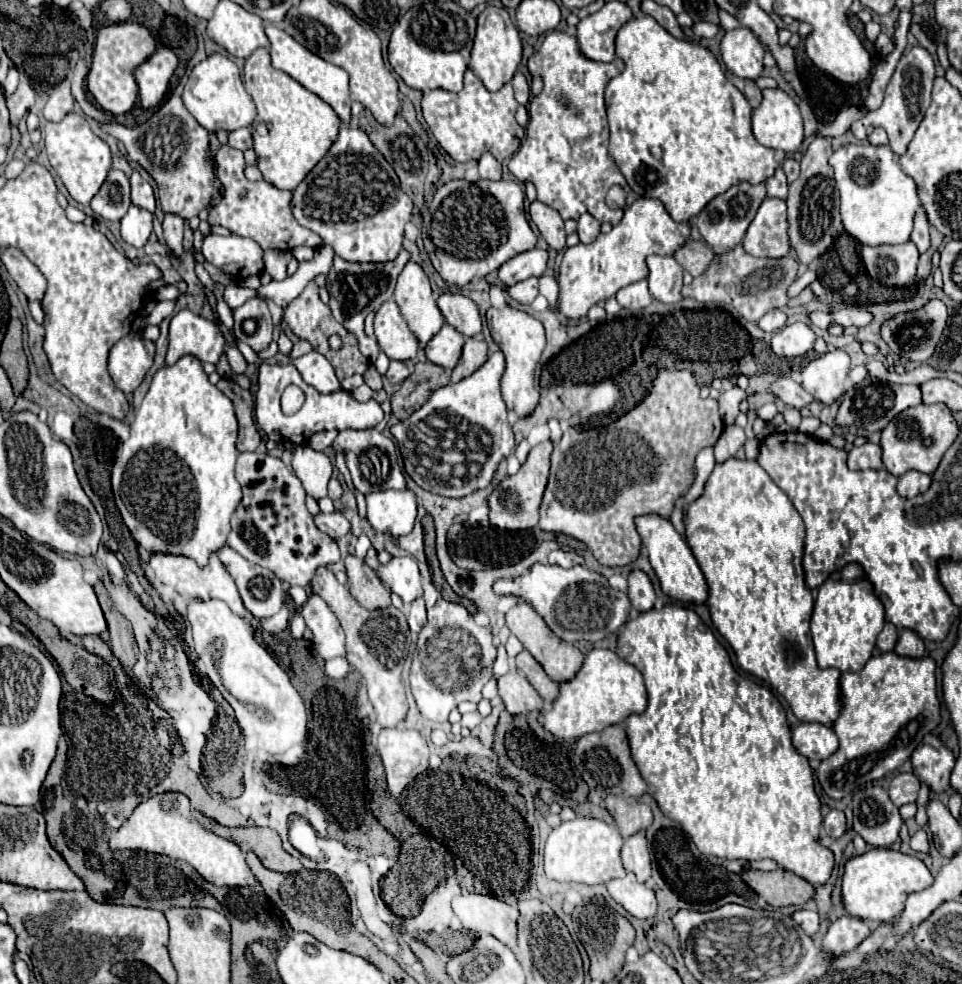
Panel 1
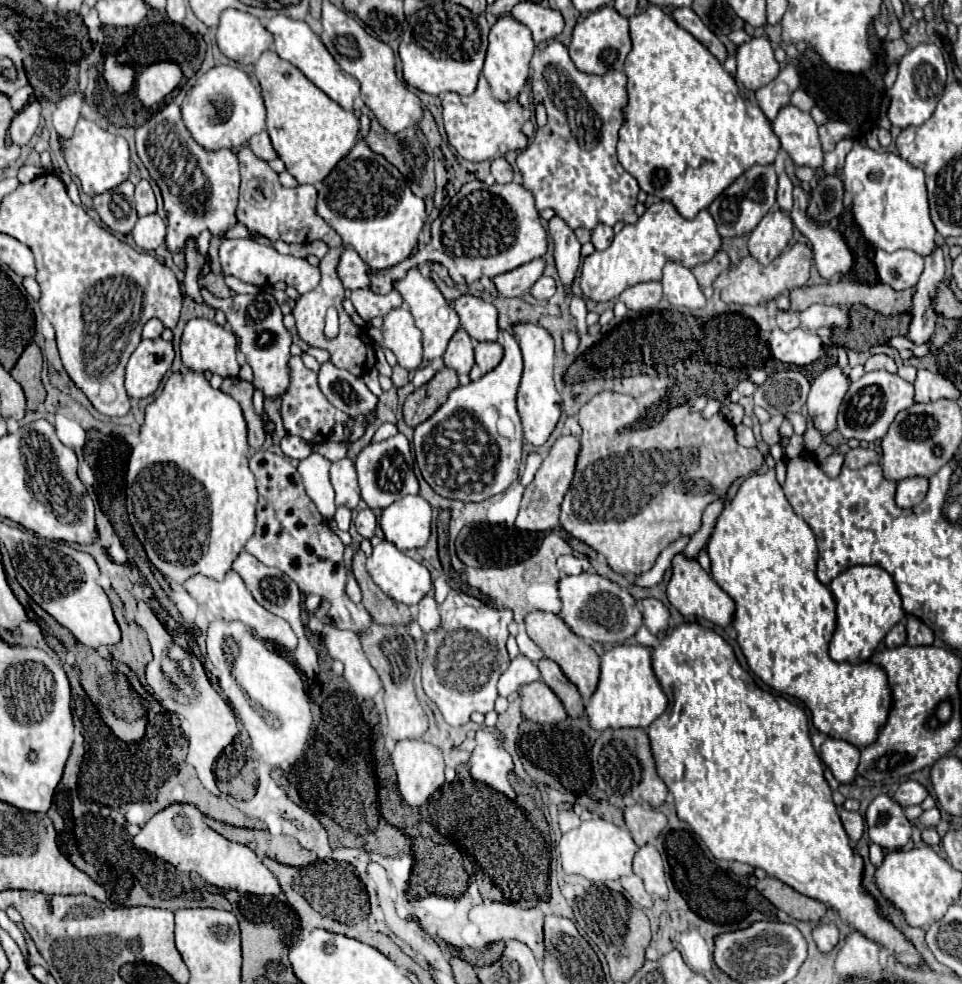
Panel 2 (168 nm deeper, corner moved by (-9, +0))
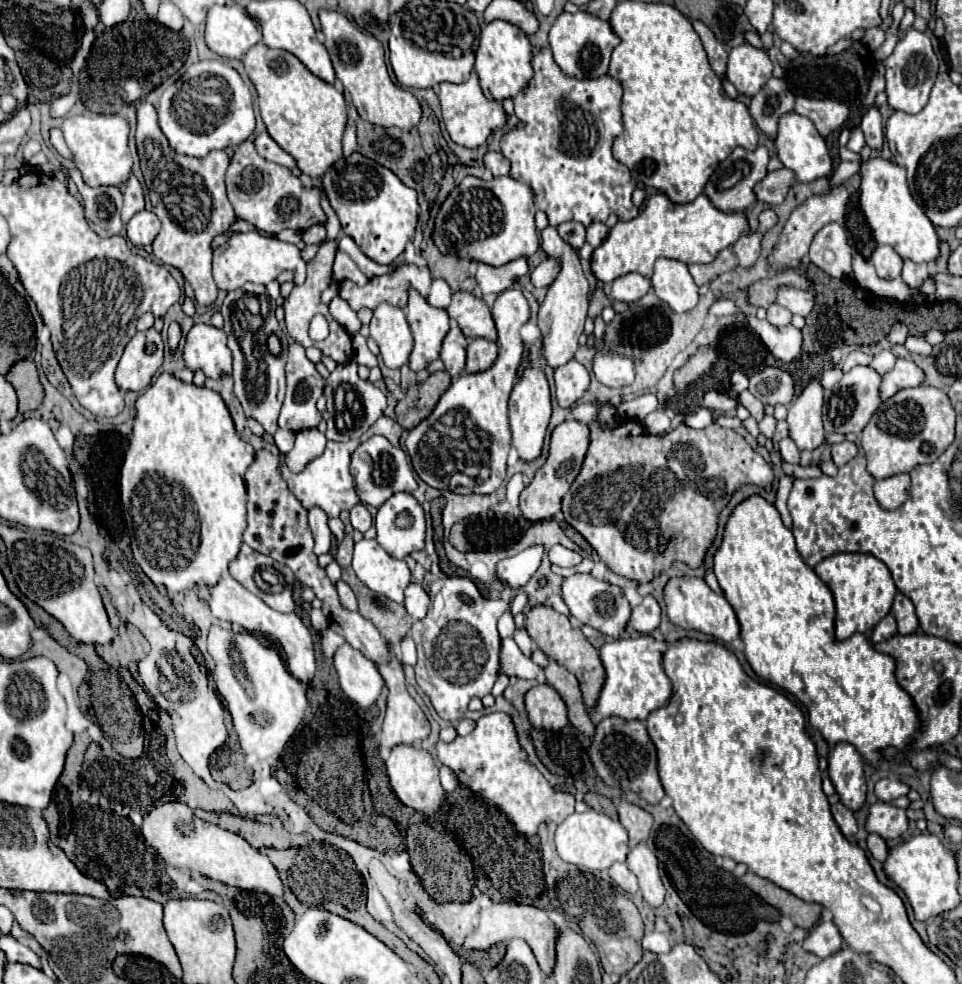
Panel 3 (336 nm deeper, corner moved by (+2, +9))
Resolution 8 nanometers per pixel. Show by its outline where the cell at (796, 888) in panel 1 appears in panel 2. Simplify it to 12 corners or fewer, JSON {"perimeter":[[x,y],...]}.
{"perimeter":[[774,877],[754,887],[778,909],[800,921],[820,921],[826,905]]}

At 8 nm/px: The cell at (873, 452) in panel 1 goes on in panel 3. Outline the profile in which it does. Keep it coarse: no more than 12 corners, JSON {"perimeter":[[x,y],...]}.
{"perimeter":[[853,442],[831,446],[833,462],[843,466],[857,454]]}

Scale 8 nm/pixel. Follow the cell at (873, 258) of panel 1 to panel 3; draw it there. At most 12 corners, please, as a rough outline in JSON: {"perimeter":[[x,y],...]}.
{"perimeter":[[877,246],[871,262],[879,278],[901,276],[903,260],[889,246]]}

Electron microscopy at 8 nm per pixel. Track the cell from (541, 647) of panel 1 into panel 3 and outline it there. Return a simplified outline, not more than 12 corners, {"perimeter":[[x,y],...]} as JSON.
{"perimeter":[[549,606],[527,612],[527,632],[573,672],[587,708],[605,684],[599,652]]}

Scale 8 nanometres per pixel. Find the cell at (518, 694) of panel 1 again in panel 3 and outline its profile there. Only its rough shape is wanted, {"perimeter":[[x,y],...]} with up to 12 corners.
{"perimeter":[[549,684],[525,694],[535,728],[559,732],[569,724],[565,702]]}

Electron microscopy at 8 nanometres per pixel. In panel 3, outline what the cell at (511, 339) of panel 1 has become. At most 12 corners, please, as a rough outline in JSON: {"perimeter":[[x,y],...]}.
{"perimeter":[[533,344],[533,368],[509,398],[511,446],[523,462],[541,456],[551,396]]}

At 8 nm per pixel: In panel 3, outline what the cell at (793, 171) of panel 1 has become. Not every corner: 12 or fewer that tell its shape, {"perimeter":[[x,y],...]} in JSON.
{"perimeter":[[827,224],[813,238],[809,260],[829,276],[853,270],[845,228]]}

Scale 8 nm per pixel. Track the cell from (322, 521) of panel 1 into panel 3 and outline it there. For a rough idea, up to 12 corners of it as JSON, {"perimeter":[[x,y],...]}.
{"perimeter":[[365,504],[351,510],[351,524],[365,532],[371,528],[371,514]]}

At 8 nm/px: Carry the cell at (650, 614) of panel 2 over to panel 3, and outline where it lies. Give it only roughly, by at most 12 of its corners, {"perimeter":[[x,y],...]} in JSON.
{"perimeter":[[653,596],[631,612],[631,626],[651,634],[661,620],[661,608]]}

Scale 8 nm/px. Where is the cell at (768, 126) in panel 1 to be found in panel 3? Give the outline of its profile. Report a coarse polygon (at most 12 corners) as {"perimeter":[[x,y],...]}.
{"perimeter":[[781,116],[775,146],[803,184],[827,178],[831,154],[815,124]]}

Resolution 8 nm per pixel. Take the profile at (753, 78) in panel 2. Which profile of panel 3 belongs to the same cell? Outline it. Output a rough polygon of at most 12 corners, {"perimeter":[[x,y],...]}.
{"perimeter":[[751,44],[731,50],[727,78],[739,94],[753,98],[773,64]]}

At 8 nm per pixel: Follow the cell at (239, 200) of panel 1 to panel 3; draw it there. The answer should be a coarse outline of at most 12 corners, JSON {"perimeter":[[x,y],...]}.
{"perimeter":[[239,144],[227,170],[237,216],[267,234],[327,222],[319,188]]}

